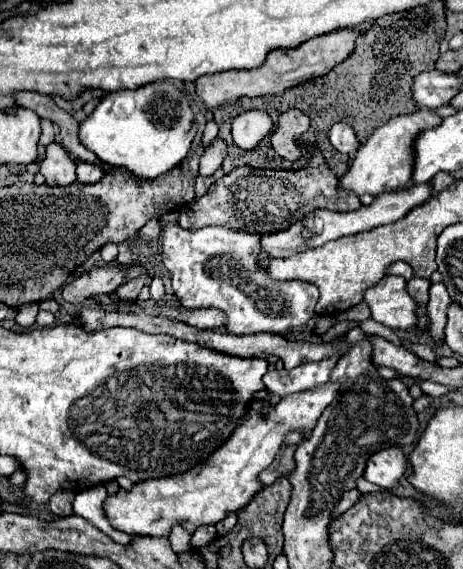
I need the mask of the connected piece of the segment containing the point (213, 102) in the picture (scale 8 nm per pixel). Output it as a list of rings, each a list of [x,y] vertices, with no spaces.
[[[344,28],[344,30],[330,32],[328,36],[308,40],[308,42],[300,44],[300,48],[294,48],[294,50],[270,52],[268,60],[258,70],[228,70],[228,72],[220,72],[220,74],[212,74],[212,76],[202,76],[196,82],[196,92],[208,108],[216,108],[226,102],[236,102],[242,96],[254,98],[254,96],[266,96],[266,94],[282,94],[284,90],[292,88],[292,86],[298,86],[298,84],[304,84],[306,80],[324,76],[326,72],[330,72],[330,68],[344,62],[352,54],[356,38],[360,38],[362,34],[364,34],[362,30]]]

